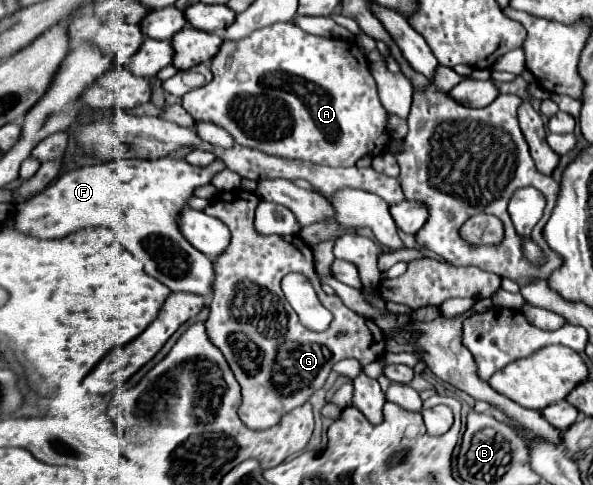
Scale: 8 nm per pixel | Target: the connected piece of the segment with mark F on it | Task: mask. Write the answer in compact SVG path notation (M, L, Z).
M169 157L154 161L108 161L88 167L78 167L56 177L42 193L30 197L18 205L16 229L44 239L60 239L84 227L110 227L116 237L126 245L126 249L144 265L144 271L164 283L170 291L184 291L196 295L212 293L214 283L214 261L204 257L196 247L192 247L186 237L180 233L178 217L188 209L188 199L194 195L194 189L206 185L212 179L212 173L218 173L226 167L220 159L208 167L194 167L184 159Z

